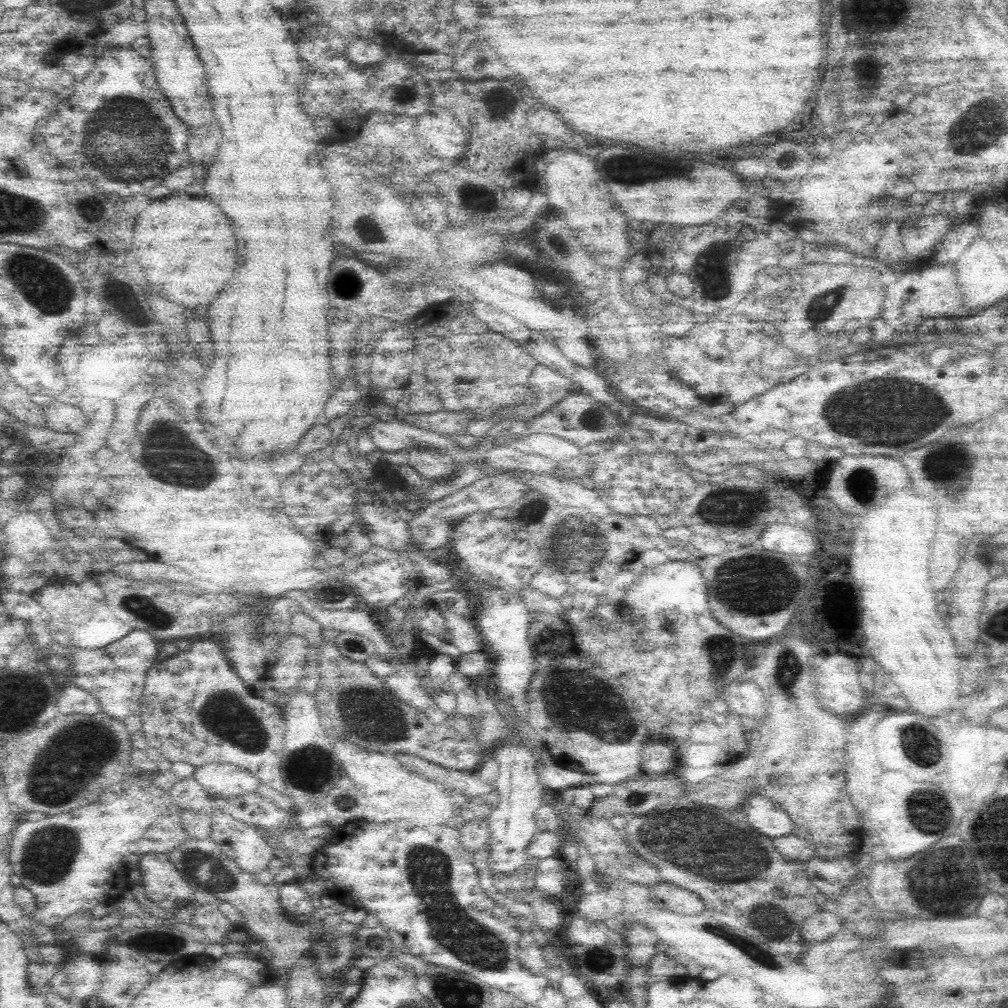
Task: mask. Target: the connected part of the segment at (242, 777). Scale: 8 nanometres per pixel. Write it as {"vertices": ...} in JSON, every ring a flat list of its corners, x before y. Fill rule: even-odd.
{"vertices":[[226,762,208,763,188,772,214,798,243,795,256,790,262,784,249,770]]}

